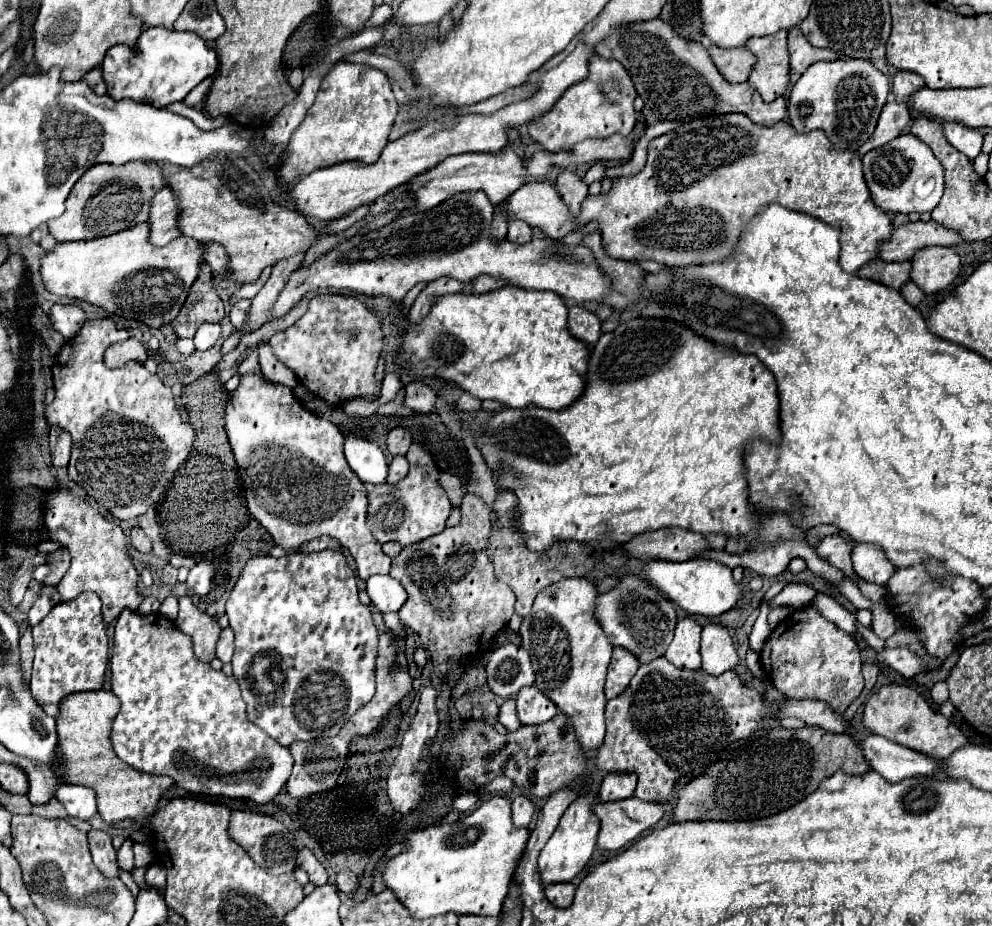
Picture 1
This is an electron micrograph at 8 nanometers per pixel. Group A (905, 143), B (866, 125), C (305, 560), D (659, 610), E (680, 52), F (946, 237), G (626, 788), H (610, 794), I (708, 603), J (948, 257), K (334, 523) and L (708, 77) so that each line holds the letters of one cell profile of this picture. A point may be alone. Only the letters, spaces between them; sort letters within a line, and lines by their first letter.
A
B
C
D
E L
F
G H
I
J
K

